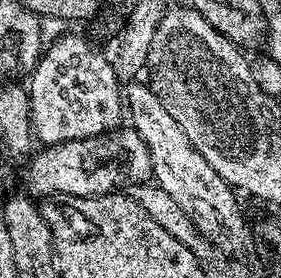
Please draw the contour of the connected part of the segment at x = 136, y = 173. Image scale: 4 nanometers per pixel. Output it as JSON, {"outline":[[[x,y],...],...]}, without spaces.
{"outline":[[[131,126],[96,137],[77,138],[59,145],[43,147],[28,160],[26,172],[27,193],[34,198],[46,199],[55,194],[91,198],[123,189],[129,184],[147,183],[152,177],[151,156],[144,140]]]}

